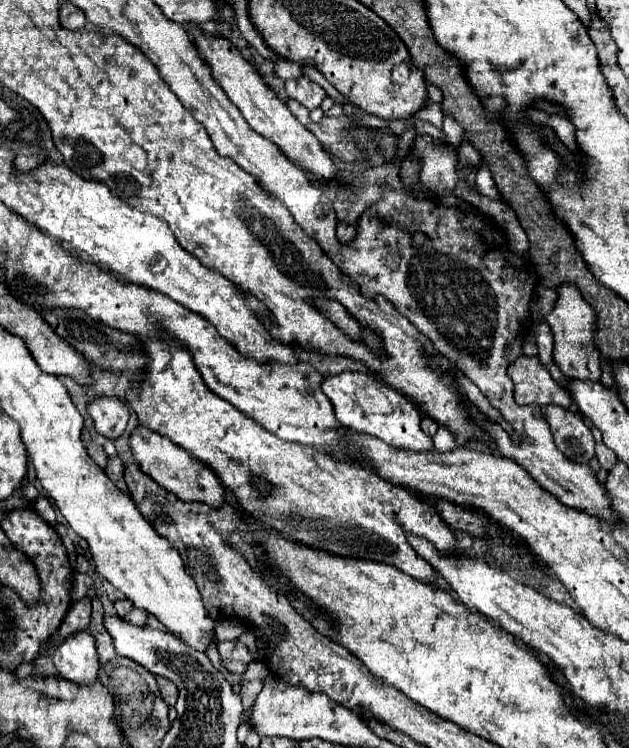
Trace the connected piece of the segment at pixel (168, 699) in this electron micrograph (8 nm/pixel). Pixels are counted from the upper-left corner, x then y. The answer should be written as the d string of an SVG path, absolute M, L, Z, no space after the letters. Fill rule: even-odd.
M157 677L157 685L161 689L161 695L165 697L165 703L167 705L175 705L175 701L177 701L177 687L175 687L175 683L165 679L165 677Z

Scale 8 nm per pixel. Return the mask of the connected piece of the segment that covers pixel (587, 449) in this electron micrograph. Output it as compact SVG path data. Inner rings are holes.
M549 405L545 419L561 453L577 463L589 463L589 459L595 455L595 441L583 415L577 409Z

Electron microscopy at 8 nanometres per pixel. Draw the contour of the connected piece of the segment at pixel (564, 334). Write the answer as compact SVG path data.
M559 285L557 287L557 301L549 315L545 315L545 321L549 323L553 337L555 337L555 349L553 359L569 379L591 379L599 381L601 377L601 353L595 347L595 331L597 331L597 313L591 303L581 295L581 291L575 285Z

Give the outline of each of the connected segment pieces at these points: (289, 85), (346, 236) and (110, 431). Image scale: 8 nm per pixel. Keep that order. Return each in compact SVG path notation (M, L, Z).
M297 77L297 79L285 81L285 89L287 89L289 97L297 99L309 111L319 107L321 101L327 97L325 89L321 85L317 85L317 83L313 83L311 79L307 79L307 77Z
M343 223L337 225L339 243L351 243L355 239L355 233L357 233L357 225L343 225Z
M115 395L91 397L87 401L87 413L91 415L97 433L101 433L109 439L117 439L119 435L123 435L125 425L129 421L129 409L127 409L125 401Z

